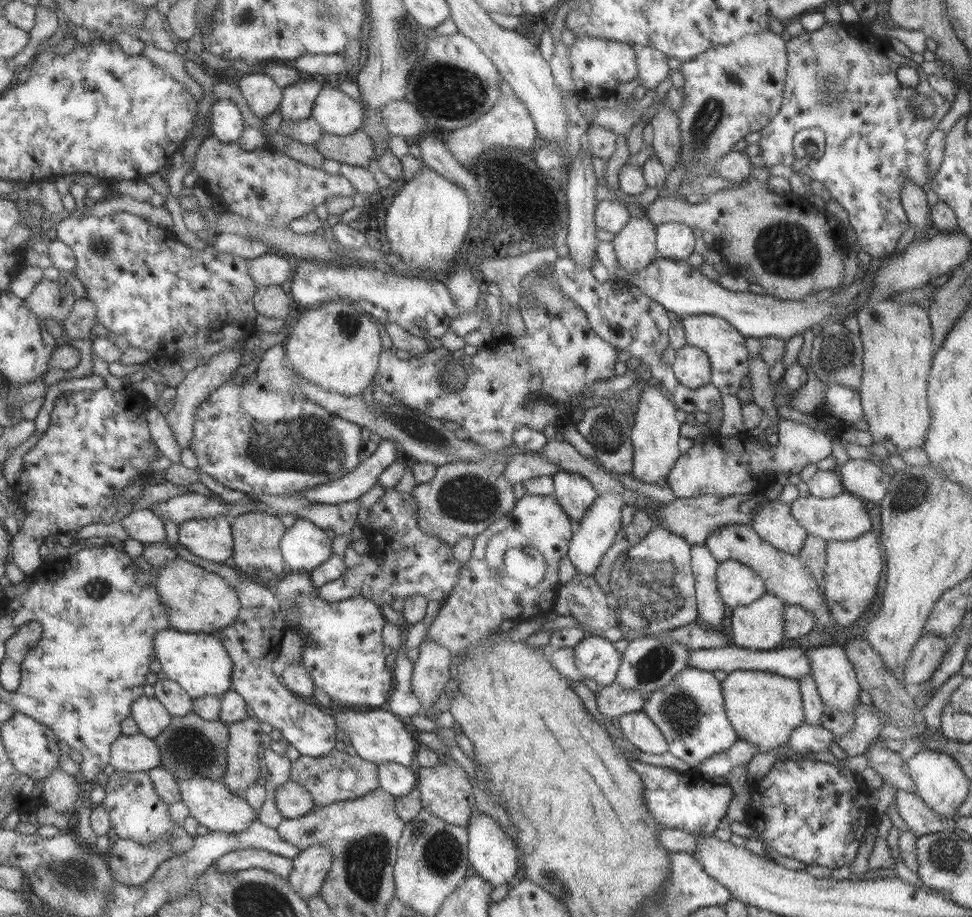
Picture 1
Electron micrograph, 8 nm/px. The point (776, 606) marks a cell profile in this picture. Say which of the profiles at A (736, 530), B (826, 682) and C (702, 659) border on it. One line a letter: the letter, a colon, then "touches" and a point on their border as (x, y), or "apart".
A: touches (777, 596)
B: apart
C: touches (751, 648)

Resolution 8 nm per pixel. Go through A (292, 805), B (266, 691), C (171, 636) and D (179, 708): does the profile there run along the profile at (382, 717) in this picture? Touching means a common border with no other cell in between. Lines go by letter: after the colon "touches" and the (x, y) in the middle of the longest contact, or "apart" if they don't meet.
A: apart
B: touches (334, 722)
C: apart
D: apart

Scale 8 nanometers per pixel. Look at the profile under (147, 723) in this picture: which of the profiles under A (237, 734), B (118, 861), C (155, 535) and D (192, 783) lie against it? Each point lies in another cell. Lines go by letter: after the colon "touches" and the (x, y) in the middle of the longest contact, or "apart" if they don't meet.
A: apart
B: apart
C: apart
D: apart

